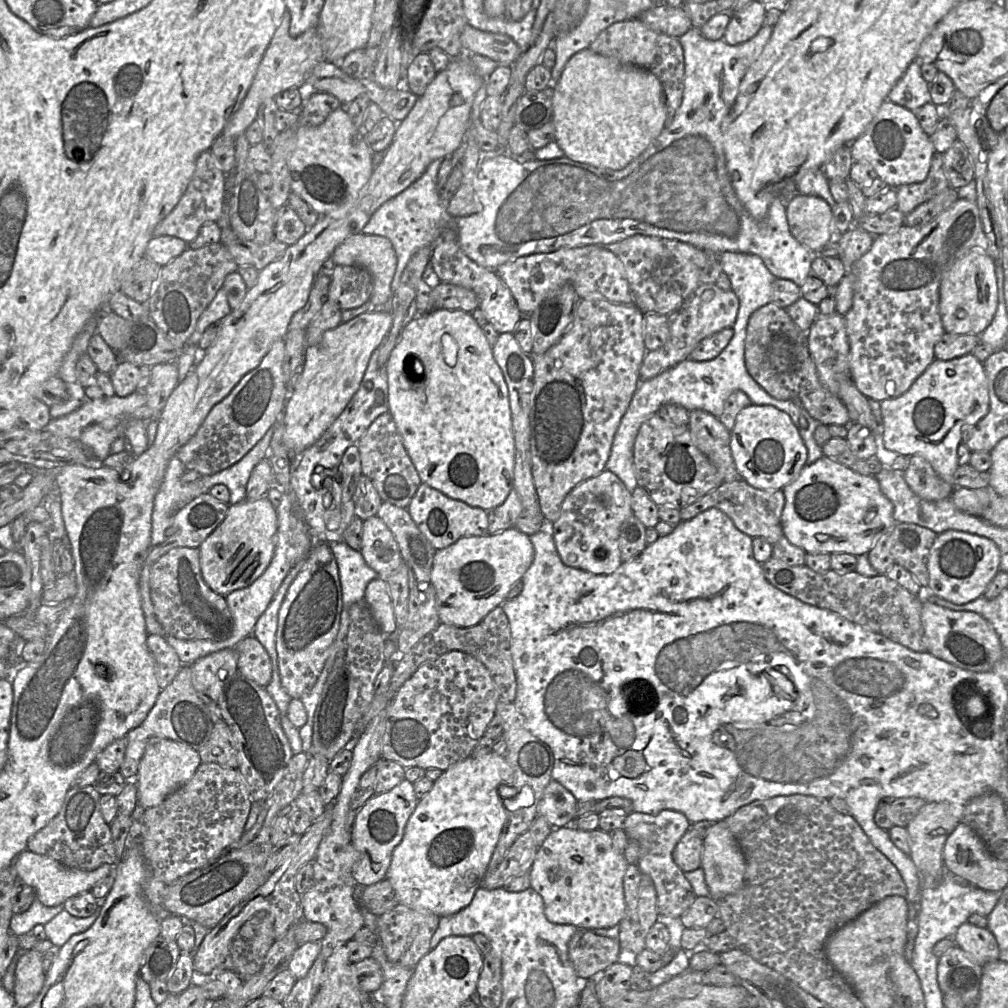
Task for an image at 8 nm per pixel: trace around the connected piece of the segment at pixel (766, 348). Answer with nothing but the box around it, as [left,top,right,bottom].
[745,303,849,425]

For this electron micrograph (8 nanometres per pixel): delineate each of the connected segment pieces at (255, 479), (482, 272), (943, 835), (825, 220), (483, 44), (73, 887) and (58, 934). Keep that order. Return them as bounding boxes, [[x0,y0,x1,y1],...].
[[246,455,283,503],[430,227,526,334],[907,802,972,891],[786,194,832,253],[460,24,523,66],[13,849,113,907],[44,910,99,948]]

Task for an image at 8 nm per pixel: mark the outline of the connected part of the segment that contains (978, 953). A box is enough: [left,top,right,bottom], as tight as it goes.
[952,922,999,966]

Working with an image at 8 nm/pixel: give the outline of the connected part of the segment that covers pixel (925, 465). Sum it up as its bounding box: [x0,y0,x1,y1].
[903,456,957,501]

